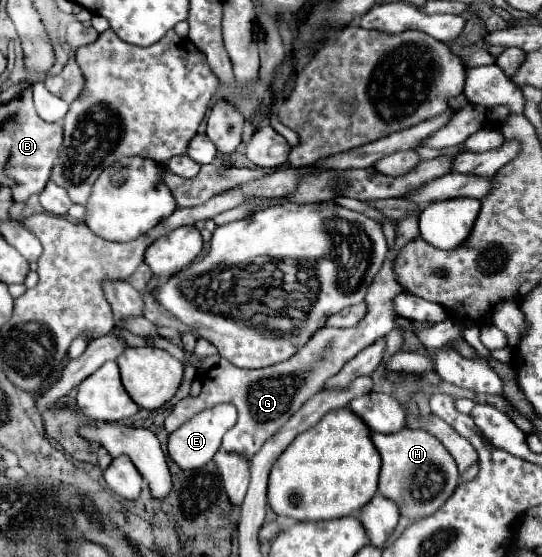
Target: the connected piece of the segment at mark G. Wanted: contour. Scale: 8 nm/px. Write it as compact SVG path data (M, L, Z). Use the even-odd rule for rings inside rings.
M417 215L401 219L397 231L399 231L399 237L395 241L395 249L389 253L389 257L385 261L385 267L379 271L379 275L375 277L375 283L367 291L365 301L367 301L369 311L357 323L357 327L349 327L349 329L323 327L291 359L287 359L283 363L277 363L277 365L271 365L271 367L263 367L263 369L241 369L241 367L235 367L233 363L229 363L227 359L221 359L221 363L217 367L211 367L209 371L205 371L201 395L197 395L197 397L189 395L189 397L181 399L171 409L171 413L165 419L165 429L175 431L181 423L191 419L199 411L211 409L211 407L215 407L219 403L233 403L237 407L239 419L225 433L223 447L225 447L225 451L235 451L235 453L243 453L245 457L253 457L261 449L261 445L273 433L277 433L287 423L287 419L307 399L311 399L315 393L319 393L319 389L323 389L327 379L337 375L341 371L341 367L349 359L353 359L361 349L371 345L375 339L385 337L395 327L395 323L393 323L395 311L391 307L391 299L397 293L401 293L403 287L395 281L393 259L395 259L395 253L403 247L403 243L407 243L407 241L411 241L411 237L419 235Z

